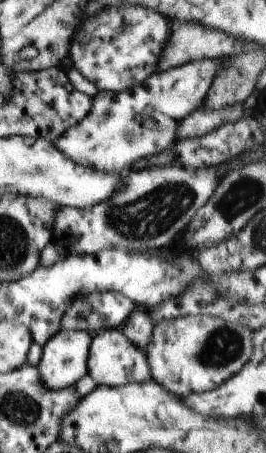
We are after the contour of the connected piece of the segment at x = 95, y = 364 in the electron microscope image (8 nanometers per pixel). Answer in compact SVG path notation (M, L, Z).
M110 329L92 336L87 360L87 375L90 375L98 386L114 387L131 382L150 382L151 372L144 350L137 349L121 329Z

